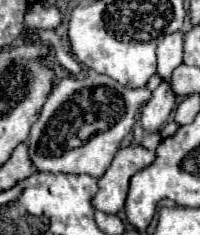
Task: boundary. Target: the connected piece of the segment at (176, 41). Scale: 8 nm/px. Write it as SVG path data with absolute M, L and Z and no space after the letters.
M178 32L162 38L162 42L156 48L156 56L158 56L156 74L160 78L166 80L168 74L172 74L172 70L182 64L182 52L180 50L182 50L182 36Z

